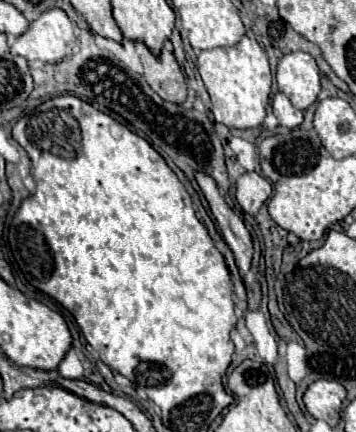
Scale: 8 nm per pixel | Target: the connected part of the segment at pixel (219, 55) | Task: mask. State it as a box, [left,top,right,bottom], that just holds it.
[196,36,272,128]

